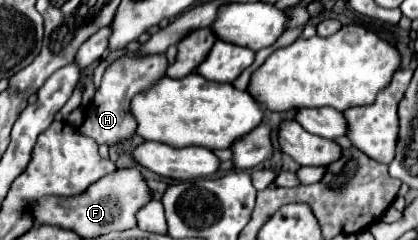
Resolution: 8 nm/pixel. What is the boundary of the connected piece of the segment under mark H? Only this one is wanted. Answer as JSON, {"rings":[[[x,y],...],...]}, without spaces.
{"rings":[[[127,52],[125,56],[121,56],[119,60],[115,60],[101,78],[101,86],[95,92],[89,108],[85,108],[85,120],[79,128],[79,132],[83,136],[93,138],[99,146],[107,144],[107,146],[117,146],[119,142],[131,140],[137,128],[137,122],[133,120],[133,116],[129,116],[129,104],[131,98],[137,92],[143,92],[145,88],[153,86],[153,82],[157,82],[161,76],[165,76],[165,68],[167,68],[167,56],[165,54],[153,54],[153,56],[135,56],[133,52]]]}

